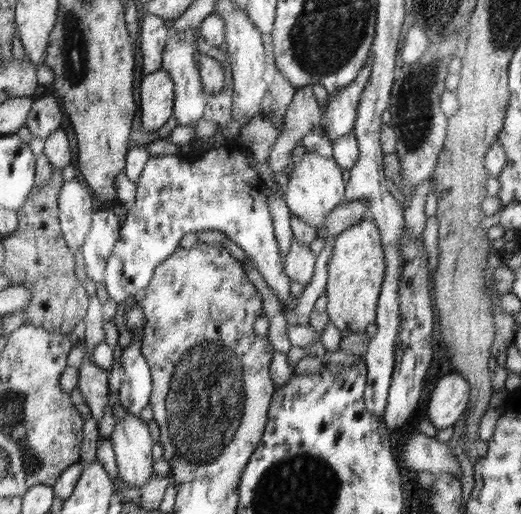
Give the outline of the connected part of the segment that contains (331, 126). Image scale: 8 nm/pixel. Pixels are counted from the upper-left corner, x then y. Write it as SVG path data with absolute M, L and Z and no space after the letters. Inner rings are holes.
M364 66L347 88L330 93L325 105L326 124L323 134L333 143L335 138L352 132L357 115L358 101L371 73L371 66Z

